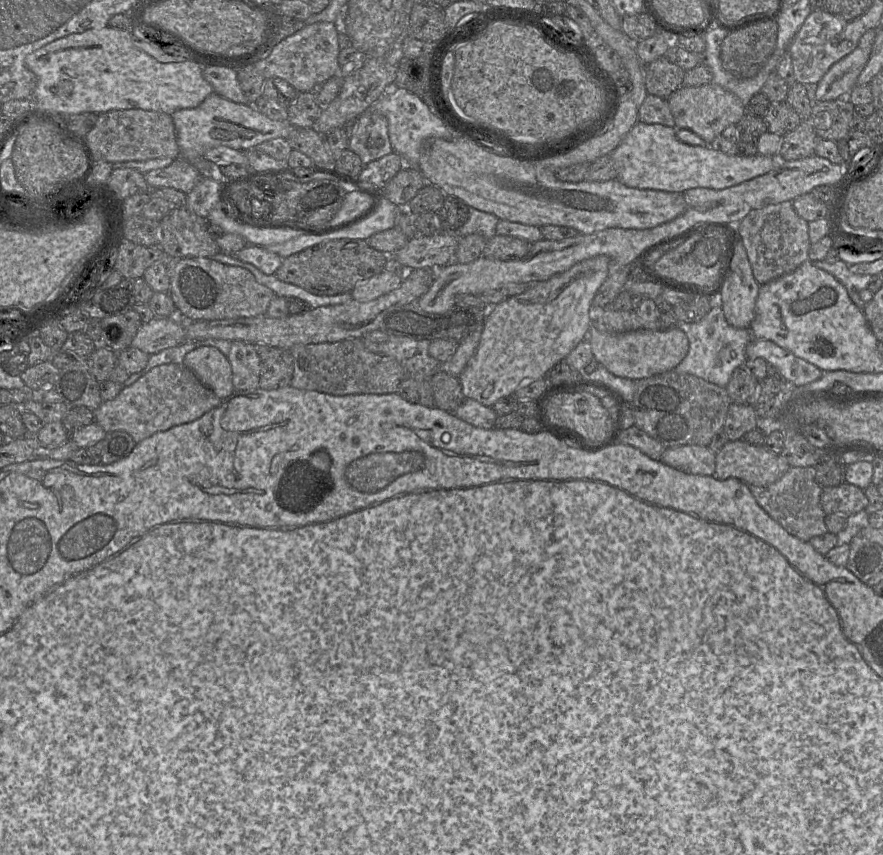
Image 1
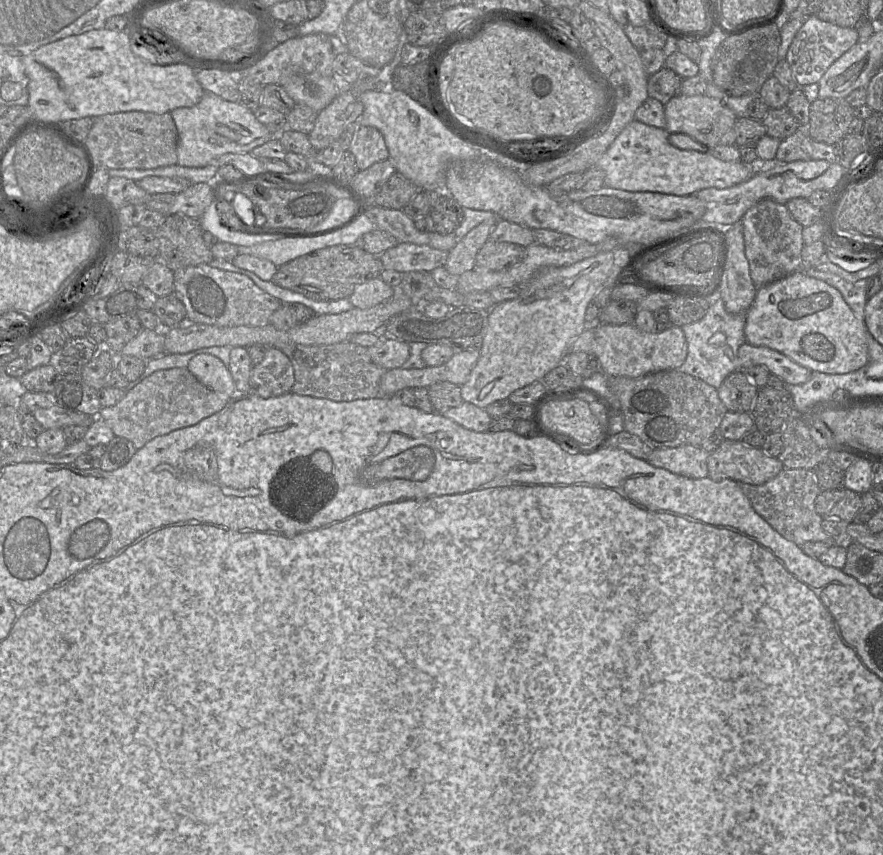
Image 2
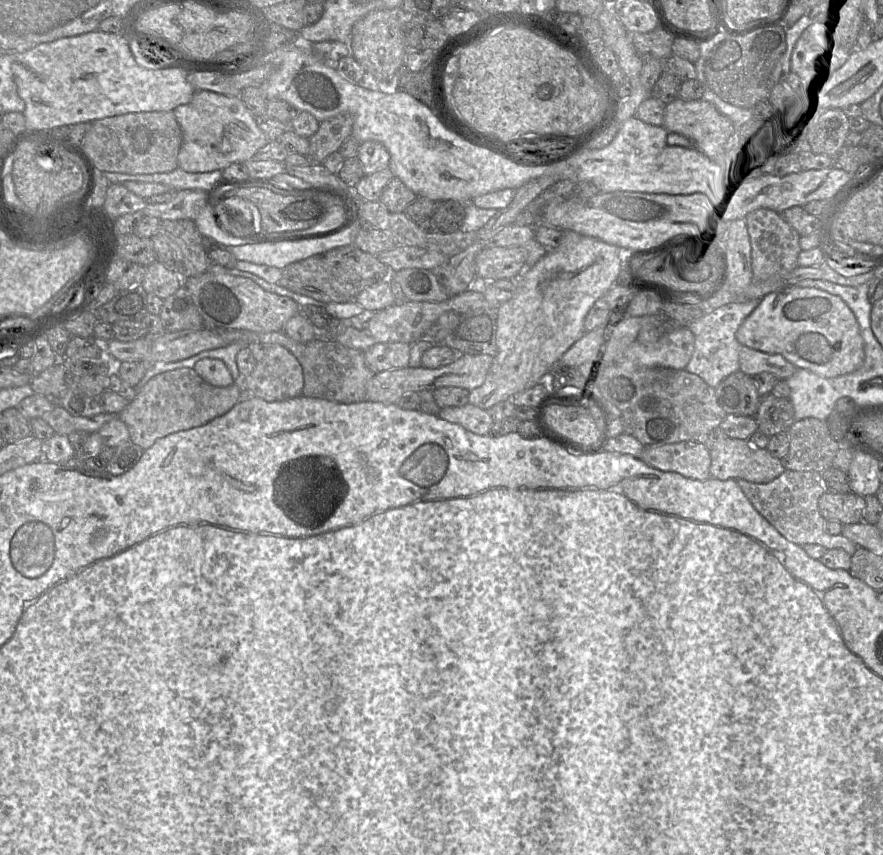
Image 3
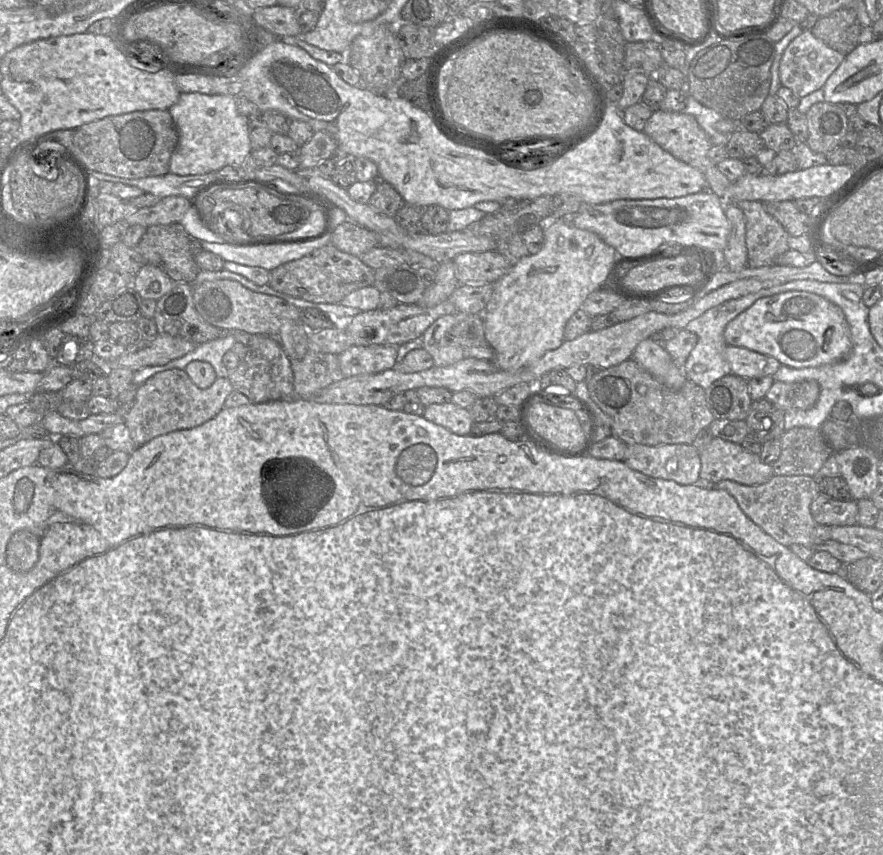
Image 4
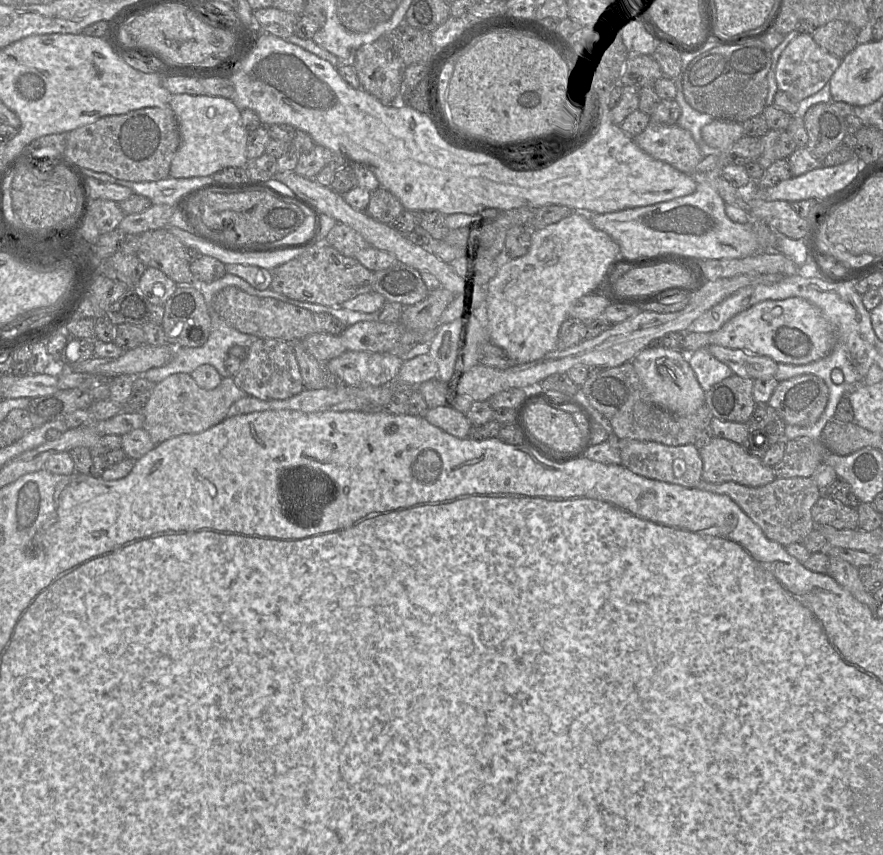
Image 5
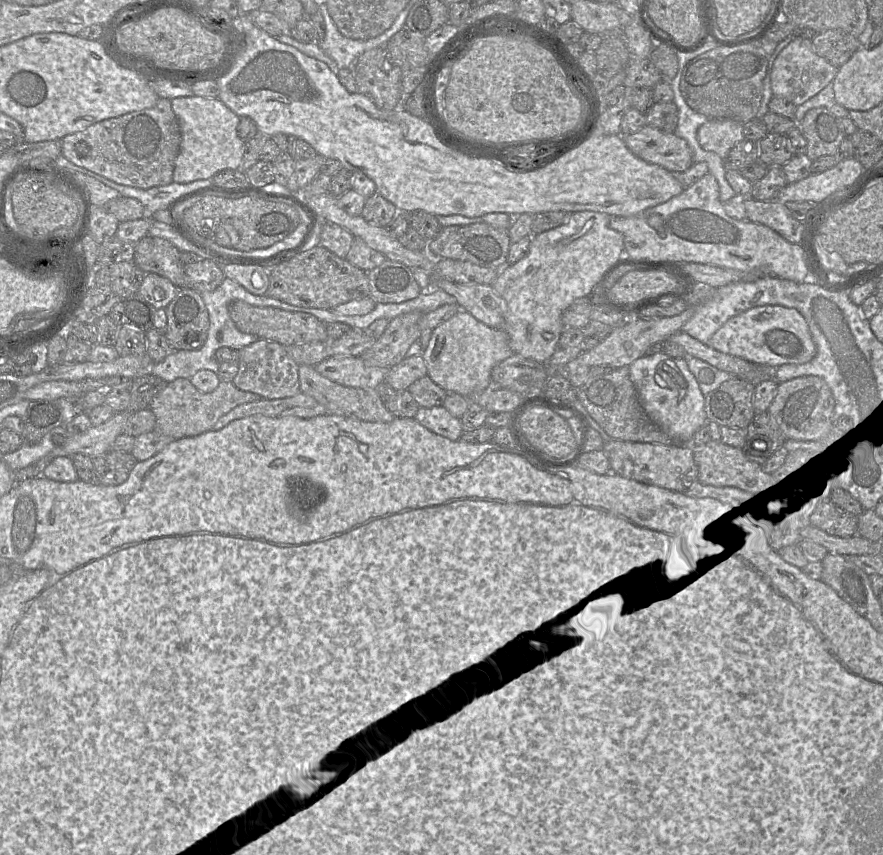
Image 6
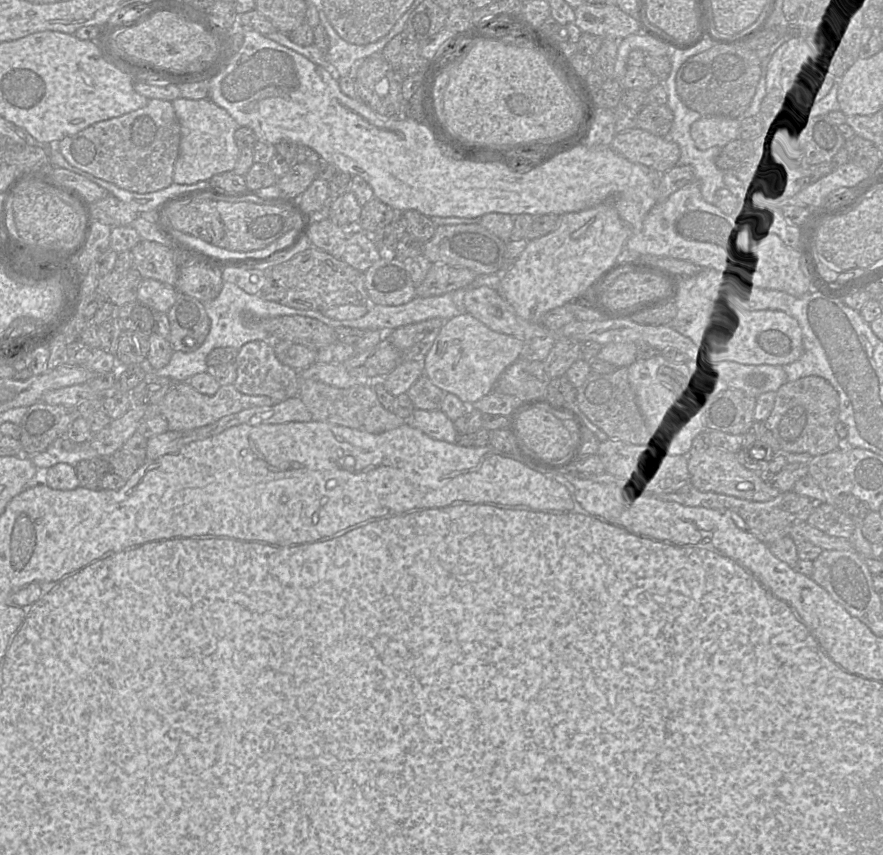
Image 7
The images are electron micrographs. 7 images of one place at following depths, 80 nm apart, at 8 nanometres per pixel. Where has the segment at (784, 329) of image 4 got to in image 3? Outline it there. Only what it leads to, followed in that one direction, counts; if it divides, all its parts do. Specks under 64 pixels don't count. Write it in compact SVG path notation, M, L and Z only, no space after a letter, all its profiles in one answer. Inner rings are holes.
M791 285L765 295L737 329L736 339L742 346L780 354L797 369L806 369L822 377L851 373L864 361L864 341L852 310L839 296L814 287Z

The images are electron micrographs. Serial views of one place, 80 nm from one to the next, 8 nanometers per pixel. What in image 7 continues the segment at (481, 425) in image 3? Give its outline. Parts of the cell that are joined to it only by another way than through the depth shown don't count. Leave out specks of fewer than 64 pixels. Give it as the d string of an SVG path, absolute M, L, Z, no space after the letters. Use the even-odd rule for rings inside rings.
M415 409L410 420L406 422L433 439L452 444L457 443L459 434L455 429L454 422L441 409Z

